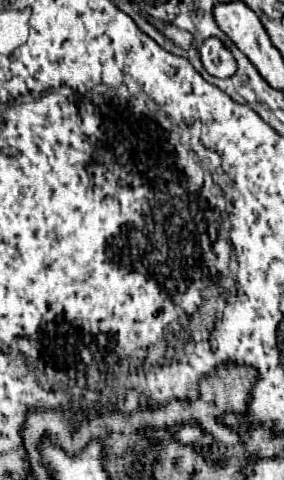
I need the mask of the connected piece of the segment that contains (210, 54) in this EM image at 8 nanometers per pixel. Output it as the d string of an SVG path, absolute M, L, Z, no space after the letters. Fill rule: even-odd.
M217 38L205 40L205 42L201 44L199 52L201 52L203 66L205 66L205 70L207 70L211 76L229 78L229 76L235 74L237 62L235 62L233 54L221 44L221 40L217 40Z

